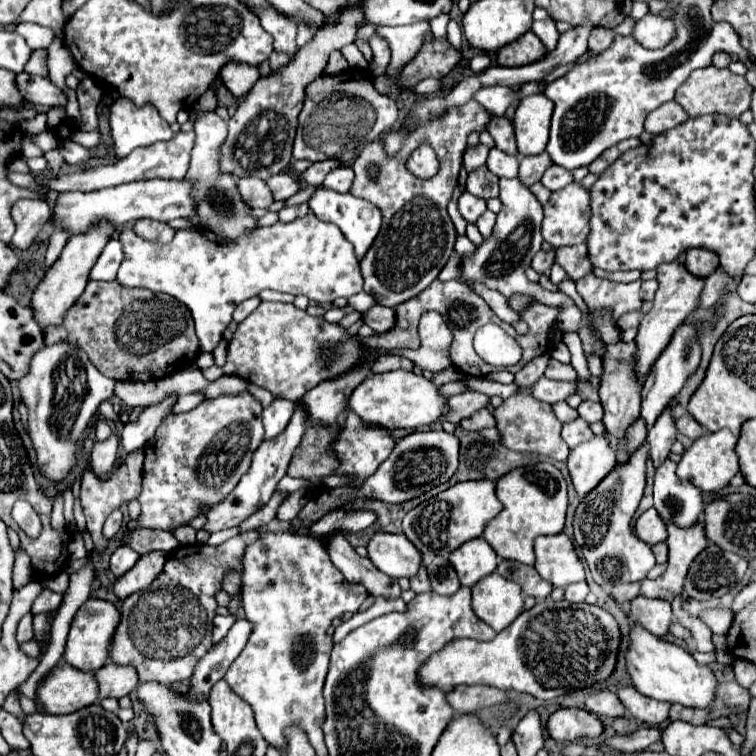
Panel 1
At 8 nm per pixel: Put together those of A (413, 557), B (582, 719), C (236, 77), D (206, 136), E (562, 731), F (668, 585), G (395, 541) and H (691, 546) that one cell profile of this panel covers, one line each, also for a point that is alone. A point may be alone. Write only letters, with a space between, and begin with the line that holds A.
A G
B E
C
D
F H

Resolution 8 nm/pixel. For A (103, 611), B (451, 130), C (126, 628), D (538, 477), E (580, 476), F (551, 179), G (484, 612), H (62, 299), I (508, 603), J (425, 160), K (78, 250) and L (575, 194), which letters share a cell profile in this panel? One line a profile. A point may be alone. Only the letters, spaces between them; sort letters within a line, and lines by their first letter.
A
B
C
D
E
F
G I
H K
J
L

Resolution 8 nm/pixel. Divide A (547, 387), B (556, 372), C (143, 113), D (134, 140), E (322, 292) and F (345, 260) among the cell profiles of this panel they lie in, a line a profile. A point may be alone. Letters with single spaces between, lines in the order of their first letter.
A
B
C D
E F

